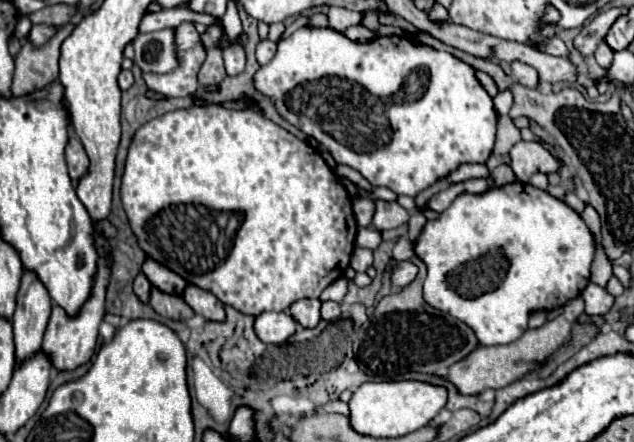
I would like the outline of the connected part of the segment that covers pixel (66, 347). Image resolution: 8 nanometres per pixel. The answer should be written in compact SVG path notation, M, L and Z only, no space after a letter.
M95 234L95 240L97 240L95 244L97 244L97 250L99 250L101 258L99 258L99 272L95 276L95 286L93 286L93 292L91 292L89 300L85 302L85 306L79 310L79 314L75 318L69 318L63 308L55 306L53 312L51 312L51 318L49 318L49 326L47 326L45 338L43 338L43 354L47 354L47 358L53 364L53 368L57 368L61 372L71 372L77 366L81 366L81 364L91 360L91 356L95 354L95 346L97 346L99 324L101 324L101 320L105 316L105 304L103 304L105 292L103 292L103 286L107 288L107 282L109 282L109 266L105 262L107 242L99 234Z

